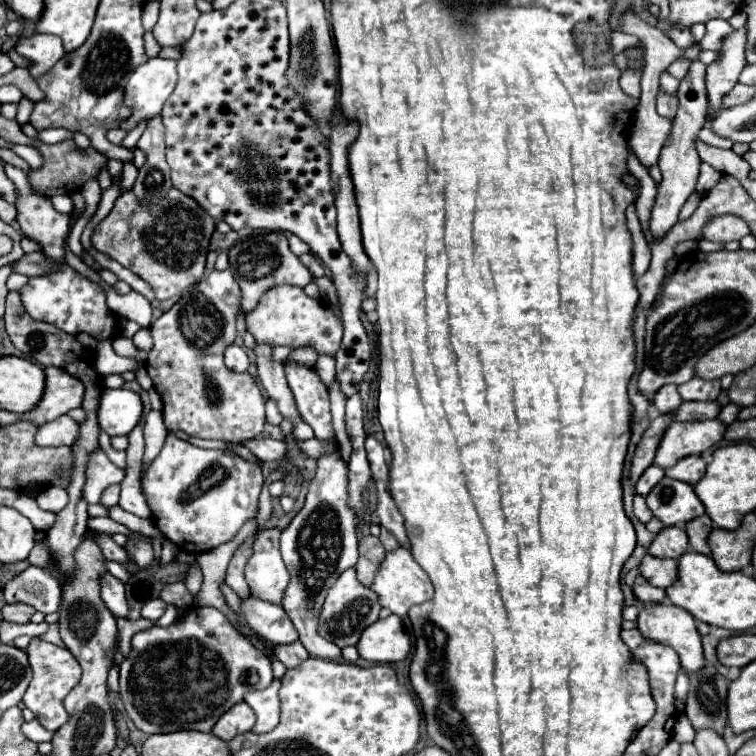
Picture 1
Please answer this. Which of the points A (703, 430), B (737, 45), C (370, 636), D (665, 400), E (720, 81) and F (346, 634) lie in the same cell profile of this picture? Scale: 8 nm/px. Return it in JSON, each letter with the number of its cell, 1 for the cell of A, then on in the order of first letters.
{"A":1,"B":2,"C":3,"D":4,"E":2,"F":5}

